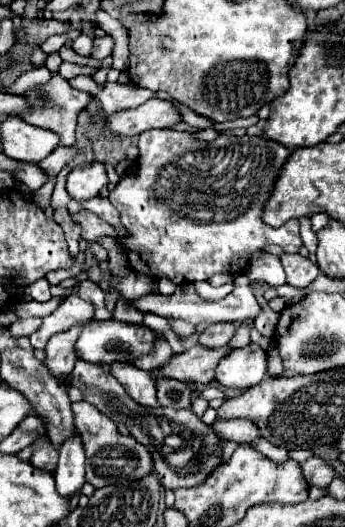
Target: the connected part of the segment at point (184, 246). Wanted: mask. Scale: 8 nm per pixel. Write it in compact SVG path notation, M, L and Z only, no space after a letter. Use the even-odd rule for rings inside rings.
M151 129L139 135L137 141L139 157L135 173L125 173L117 187L111 191L109 199L119 211L121 225L125 233L115 233L113 225L101 221L89 211L77 211L71 219L81 227L81 237L89 241L99 241L101 237L113 237L127 255L129 267L151 279L167 277L175 285L207 281L215 273L241 273L249 265L249 257L255 251L263 251L267 245L283 245L285 253L299 253L303 239L299 235L299 221L291 219L283 227L269 227L261 221L263 205L273 189L273 183L289 157L289 149L265 137L237 137L223 135L215 141L201 143L191 137L191 133L179 133L171 129Z

